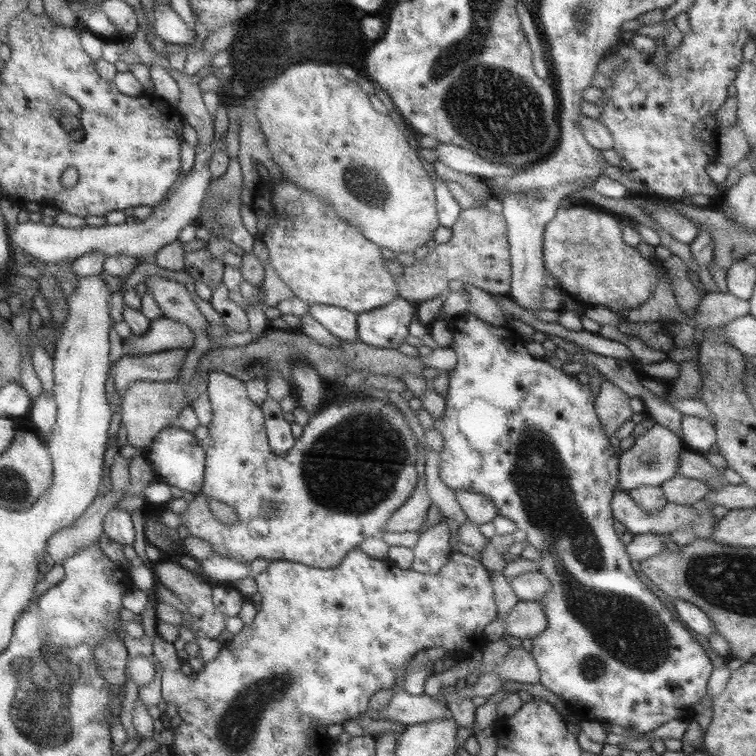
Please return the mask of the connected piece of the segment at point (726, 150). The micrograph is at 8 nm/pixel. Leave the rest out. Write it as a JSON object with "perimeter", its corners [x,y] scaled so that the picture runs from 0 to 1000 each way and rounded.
{"perimeter":[[[971,164],[950,171],[948,212],[964,225],[971,225],[979,212],[987,209],[993,193],[984,173]]]}

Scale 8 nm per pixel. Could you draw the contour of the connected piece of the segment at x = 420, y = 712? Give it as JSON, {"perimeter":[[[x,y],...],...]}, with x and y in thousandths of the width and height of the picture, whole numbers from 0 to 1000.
{"perimeter":[[[519,910],[516,933],[501,943],[507,944],[511,952],[532,955],[532,958],[540,960],[569,954],[587,954],[590,946],[597,940],[591,931],[579,929],[579,926],[574,926],[574,922],[565,921],[562,917],[545,921],[534,913],[526,915]]]}

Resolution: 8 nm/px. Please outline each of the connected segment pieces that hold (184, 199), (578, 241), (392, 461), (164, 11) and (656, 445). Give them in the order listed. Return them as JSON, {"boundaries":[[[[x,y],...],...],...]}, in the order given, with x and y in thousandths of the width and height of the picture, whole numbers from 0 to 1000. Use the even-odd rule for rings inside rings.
{"boundaries":[[[[299,176],[295,177],[292,184],[286,184],[286,177],[283,184],[276,192],[262,192],[258,193],[258,213],[254,224],[250,229],[243,234],[238,247],[233,250],[233,255],[222,263],[222,269],[220,269],[216,274],[209,274],[206,278],[201,278],[198,282],[198,288],[193,288],[190,294],[185,291],[185,296],[177,294],[176,296],[138,296],[138,299],[108,299],[103,302],[85,302],[85,299],[77,299],[77,296],[71,296],[70,299],[61,299],[56,292],[53,294],[34,294],[34,295],[24,295],[19,304],[12,306],[12,316],[15,320],[16,328],[19,325],[24,325],[29,328],[34,335],[42,337],[50,345],[56,348],[82,348],[83,345],[98,345],[106,341],[106,339],[116,335],[135,335],[135,337],[140,337],[140,340],[153,339],[153,337],[165,337],[180,341],[193,341],[193,339],[198,339],[198,341],[206,341],[206,335],[209,331],[216,328],[224,321],[230,320],[235,316],[235,311],[238,310],[238,304],[243,302],[243,299],[249,299],[249,296],[261,295],[265,286],[265,274],[267,266],[270,265],[271,257],[274,255],[276,243],[282,237],[279,231],[276,220],[279,213],[279,206],[284,198],[294,198],[299,201]]],[[[755,271],[753,275],[739,275],[731,291],[722,296],[718,317],[718,344],[721,357],[743,377],[750,392],[765,397],[769,405],[799,405],[813,414],[824,407],[844,407],[865,390],[865,384],[873,372],[874,358],[882,361],[878,354],[870,357],[866,341],[852,341],[843,328],[836,328],[825,321],[823,304],[827,294],[813,283],[806,280],[788,280],[783,275]]],[[[280,491],[274,500],[275,524],[279,529],[280,554],[276,566],[276,582],[271,590],[271,631],[269,647],[259,655],[255,664],[249,668],[246,677],[238,680],[241,694],[251,701],[254,709],[265,710],[280,720],[282,733],[299,734],[306,739],[315,739],[333,745],[339,738],[353,738],[356,742],[382,741],[406,746],[418,751],[444,751],[455,737],[491,709],[505,704],[507,696],[517,687],[517,683],[529,673],[545,655],[553,638],[554,624],[550,620],[553,611],[552,579],[537,554],[537,550],[524,536],[503,526],[489,525],[481,520],[467,524],[455,524],[439,528],[427,536],[419,548],[411,549],[406,562],[402,565],[399,577],[390,583],[390,589],[376,602],[370,603],[360,598],[356,582],[352,578],[351,548],[340,534],[336,534],[327,520],[327,508],[299,492]],[[278,661],[291,663],[311,675],[315,680],[315,690],[310,694],[296,694],[288,689],[276,673]]],[[[205,3],[202,15],[204,28],[201,34],[206,40],[206,46],[225,58],[257,58],[259,44],[249,37],[249,32],[233,15],[222,7],[209,7]]],[[[865,562],[819,602],[819,642],[823,648],[870,643],[892,632],[898,627],[898,606],[905,593],[903,581],[889,567]]]]}

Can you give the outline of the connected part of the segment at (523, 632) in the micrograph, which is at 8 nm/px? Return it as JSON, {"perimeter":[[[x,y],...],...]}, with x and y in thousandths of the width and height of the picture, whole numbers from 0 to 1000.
{"perimeter":[[[685,794],[669,816],[668,836],[683,844],[705,845],[720,836],[722,829],[722,808],[714,795]]]}

